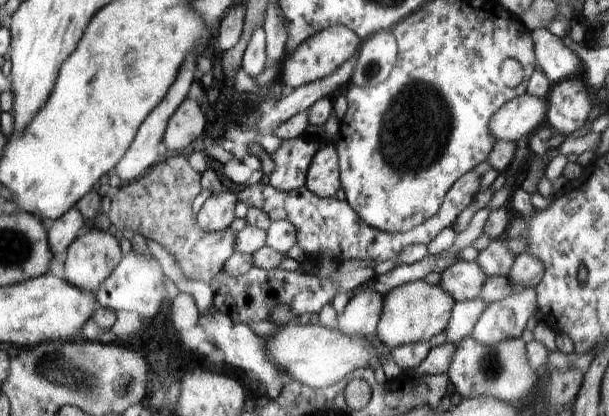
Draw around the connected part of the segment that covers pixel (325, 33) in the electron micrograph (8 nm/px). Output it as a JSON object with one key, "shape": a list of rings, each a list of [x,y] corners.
{"shape":[[[336,24],[323,29],[316,35],[310,36],[296,51],[286,55],[277,79],[280,83],[293,87],[294,90],[301,85],[324,80],[360,51],[361,42],[362,39],[358,34],[345,25]]]}

